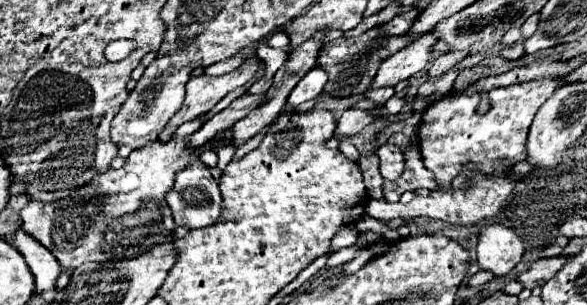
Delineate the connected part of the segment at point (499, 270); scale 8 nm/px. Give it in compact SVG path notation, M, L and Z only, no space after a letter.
M489 223L481 227L477 245L477 263L481 269L501 277L507 275L525 253L523 241L503 223Z

